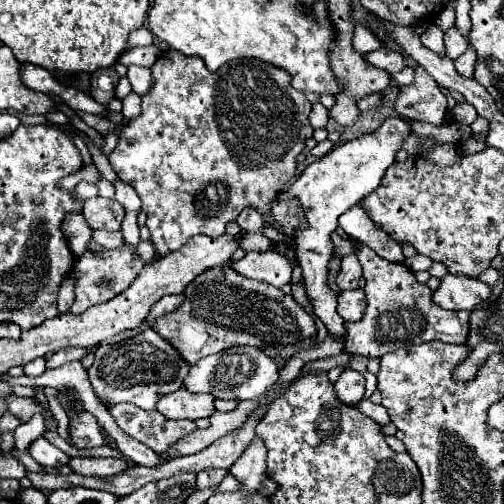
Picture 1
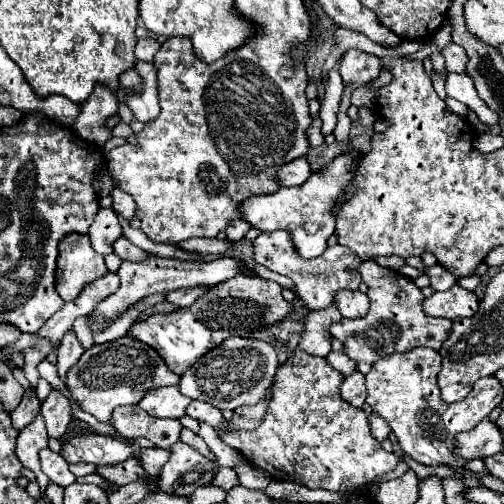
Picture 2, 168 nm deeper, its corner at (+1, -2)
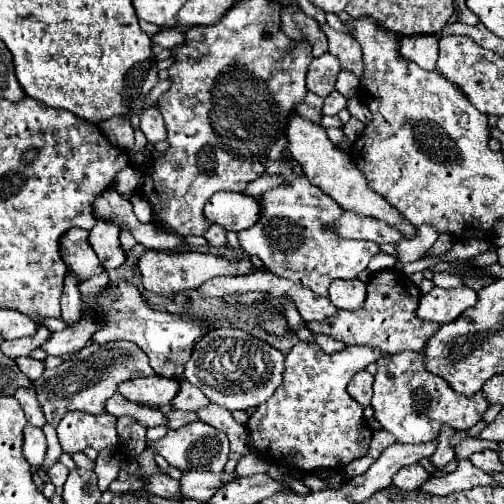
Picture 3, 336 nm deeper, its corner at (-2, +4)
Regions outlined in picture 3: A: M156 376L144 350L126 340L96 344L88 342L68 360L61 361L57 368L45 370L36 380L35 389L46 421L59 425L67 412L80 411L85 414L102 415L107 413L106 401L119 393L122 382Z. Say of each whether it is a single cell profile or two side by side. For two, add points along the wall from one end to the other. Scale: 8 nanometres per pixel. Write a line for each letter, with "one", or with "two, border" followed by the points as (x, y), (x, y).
A: one

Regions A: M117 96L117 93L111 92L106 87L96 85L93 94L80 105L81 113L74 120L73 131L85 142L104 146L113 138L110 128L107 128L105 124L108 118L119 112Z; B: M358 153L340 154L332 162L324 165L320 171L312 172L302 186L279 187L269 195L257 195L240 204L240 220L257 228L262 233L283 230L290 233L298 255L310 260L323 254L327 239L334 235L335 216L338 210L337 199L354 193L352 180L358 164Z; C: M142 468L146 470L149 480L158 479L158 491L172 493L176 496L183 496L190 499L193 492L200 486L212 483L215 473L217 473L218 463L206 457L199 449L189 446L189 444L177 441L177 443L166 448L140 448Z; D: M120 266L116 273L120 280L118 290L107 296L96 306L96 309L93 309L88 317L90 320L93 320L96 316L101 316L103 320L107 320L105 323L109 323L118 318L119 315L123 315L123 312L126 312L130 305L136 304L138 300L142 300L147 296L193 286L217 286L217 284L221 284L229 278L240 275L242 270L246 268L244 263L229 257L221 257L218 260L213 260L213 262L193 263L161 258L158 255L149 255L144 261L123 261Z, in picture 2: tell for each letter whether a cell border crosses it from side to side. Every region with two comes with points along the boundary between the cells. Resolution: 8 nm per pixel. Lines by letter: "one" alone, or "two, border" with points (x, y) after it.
A: one
B: one
C: two, border (168, 449), (168, 458), (162, 464), (158, 478)
D: one

